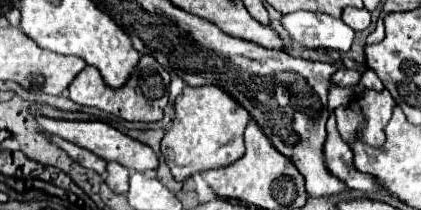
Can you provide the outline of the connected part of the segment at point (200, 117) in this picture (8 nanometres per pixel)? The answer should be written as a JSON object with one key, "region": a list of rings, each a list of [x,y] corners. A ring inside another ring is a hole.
{"region":[[[186,85],[182,95],[174,101],[172,127],[166,131],[160,143],[160,153],[170,167],[176,181],[184,181],[192,173],[224,167],[244,155],[244,129],[248,123],[248,111],[236,105],[236,99],[228,97],[220,85]]]}

